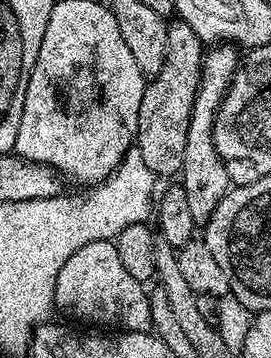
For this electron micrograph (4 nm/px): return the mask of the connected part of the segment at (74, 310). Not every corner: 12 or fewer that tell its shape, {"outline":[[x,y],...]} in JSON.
{"outline":[[116,241],[59,268],[58,311],[93,328],[148,334],[149,294]]}

